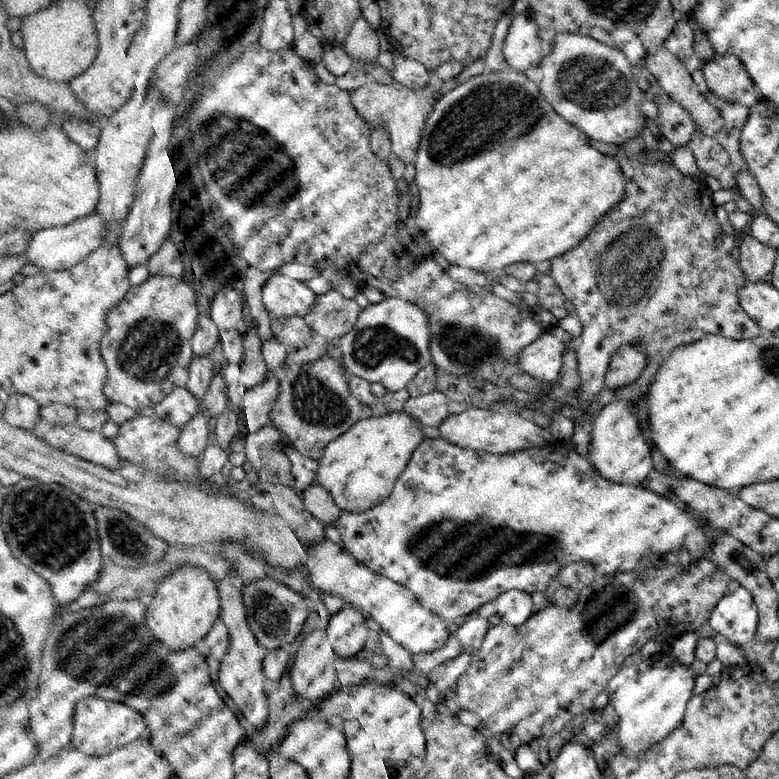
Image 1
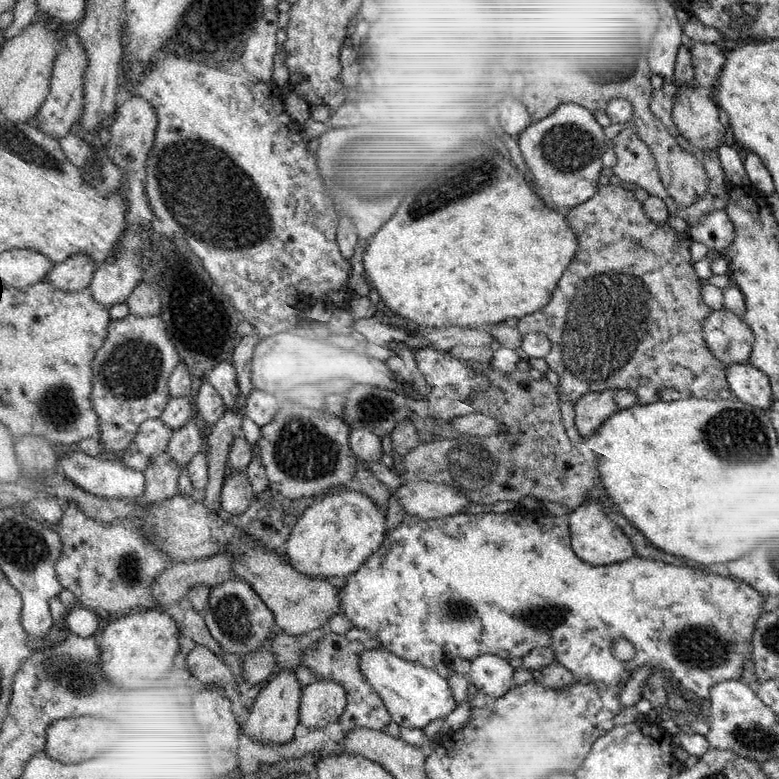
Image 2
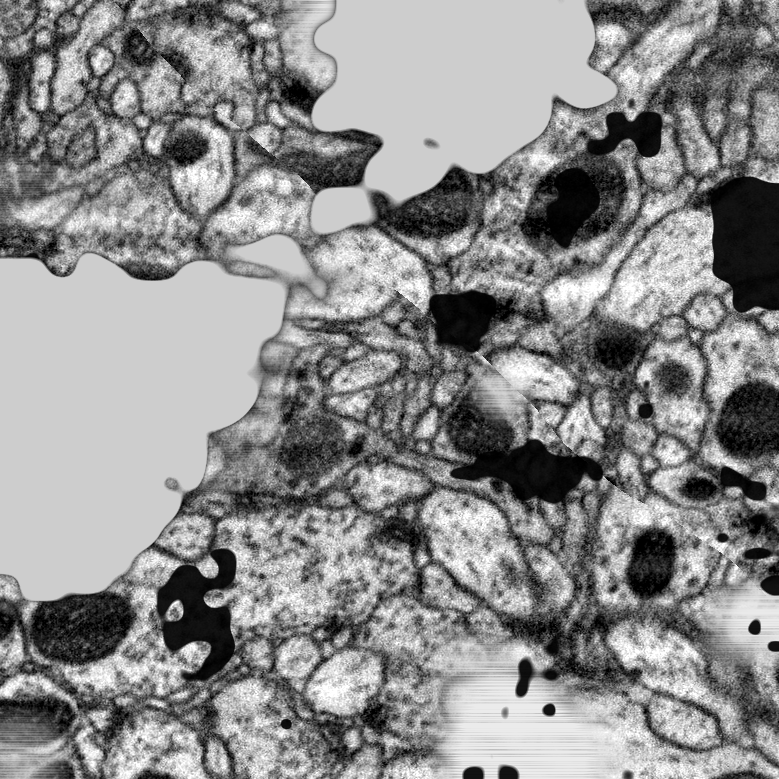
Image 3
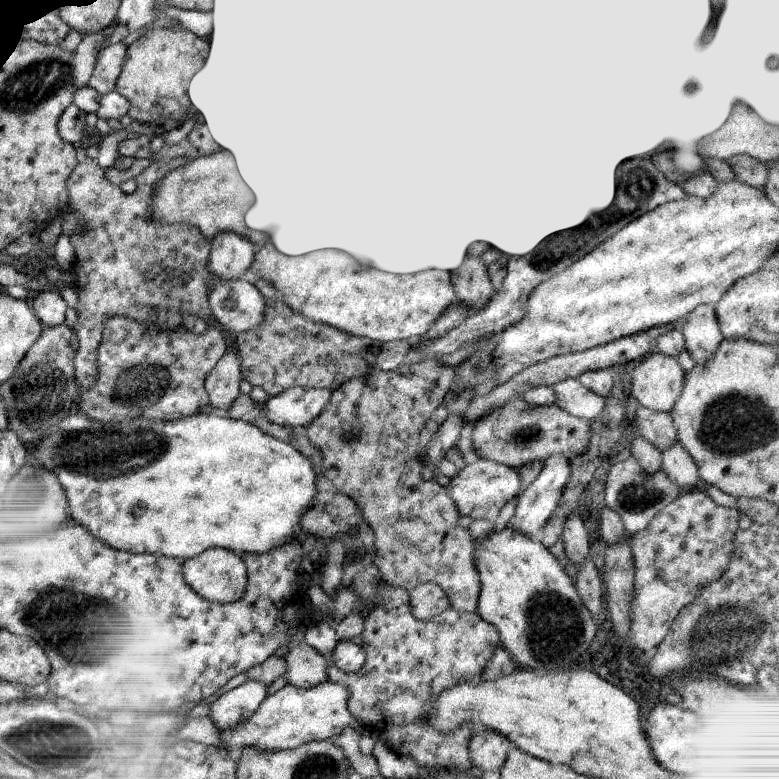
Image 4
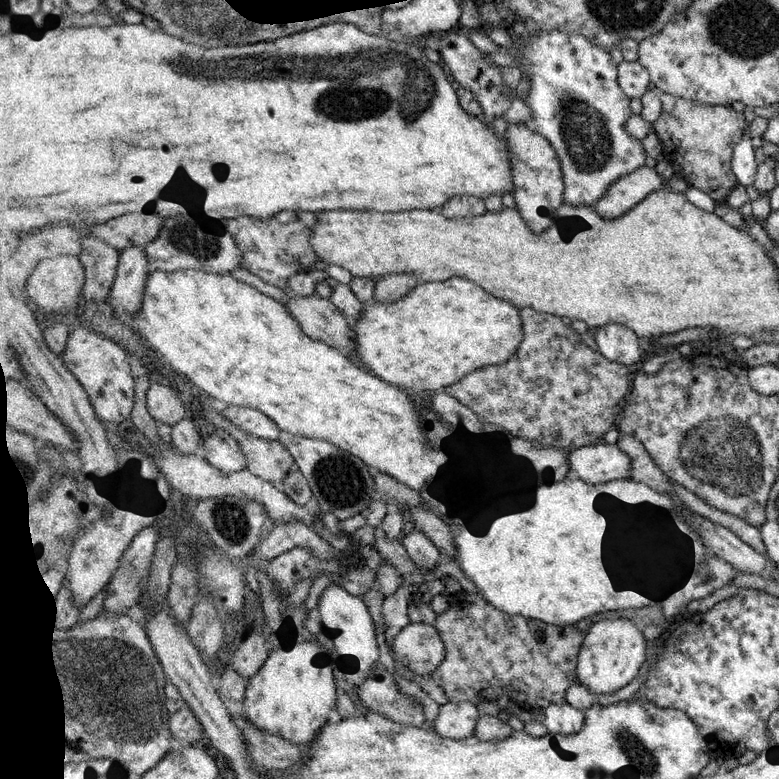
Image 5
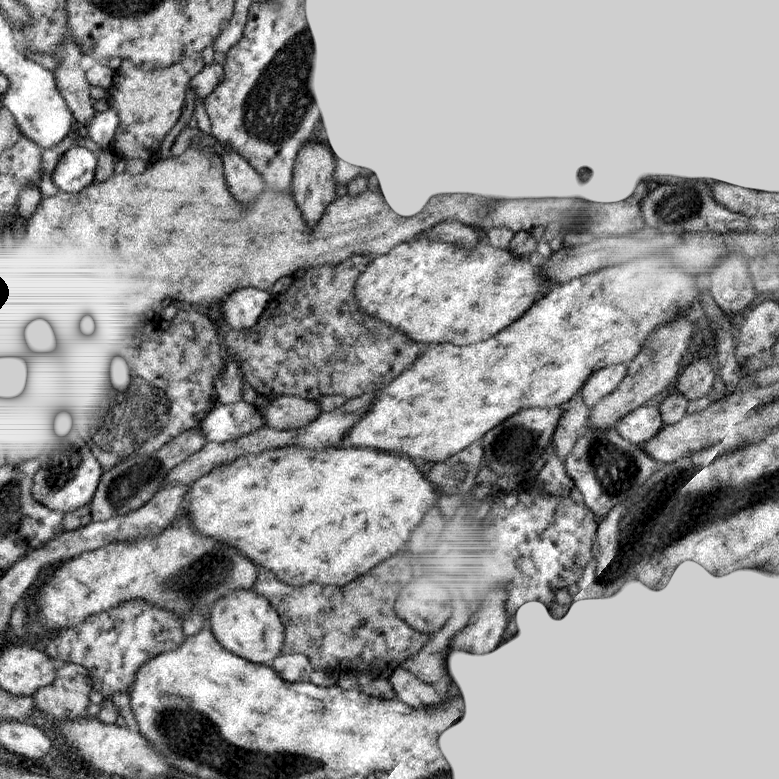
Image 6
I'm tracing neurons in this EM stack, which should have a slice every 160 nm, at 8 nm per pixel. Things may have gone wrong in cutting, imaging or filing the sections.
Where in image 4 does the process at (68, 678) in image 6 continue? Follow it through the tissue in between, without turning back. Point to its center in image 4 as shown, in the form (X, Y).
(16, 659)

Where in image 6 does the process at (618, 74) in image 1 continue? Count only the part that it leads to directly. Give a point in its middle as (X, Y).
(241, 308)

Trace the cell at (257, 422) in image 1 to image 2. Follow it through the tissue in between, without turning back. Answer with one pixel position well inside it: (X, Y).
(236, 496)

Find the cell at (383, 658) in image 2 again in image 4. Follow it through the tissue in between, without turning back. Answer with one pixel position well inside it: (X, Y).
(291, 717)

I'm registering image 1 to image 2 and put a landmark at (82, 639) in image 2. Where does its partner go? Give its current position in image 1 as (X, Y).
(108, 623)

